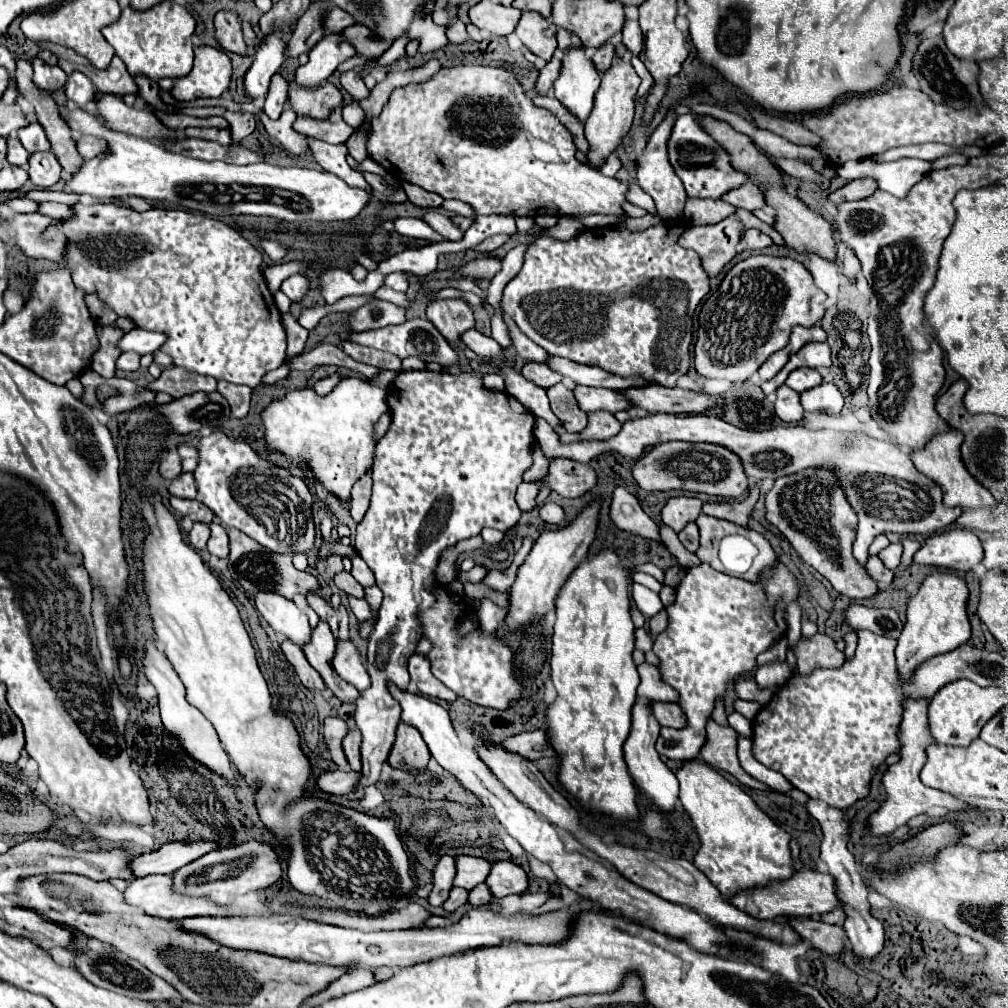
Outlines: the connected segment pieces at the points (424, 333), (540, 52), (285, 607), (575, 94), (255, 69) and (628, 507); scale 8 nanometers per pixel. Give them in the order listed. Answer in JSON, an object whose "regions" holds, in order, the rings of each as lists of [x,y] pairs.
{"regions":[[[[410,319],[410,321],[402,323],[402,325],[388,325],[388,327],[382,327],[382,329],[376,329],[376,331],[348,333],[348,339],[358,343],[358,345],[364,345],[364,347],[372,347],[372,349],[394,353],[400,359],[418,357],[424,363],[436,361],[444,369],[460,365],[460,353],[454,347],[450,347],[450,343],[442,337],[442,333],[436,329],[436,325],[432,321],[428,321],[428,319]]],[[[524,11],[516,25],[516,35],[520,41],[544,61],[548,61],[556,51],[556,31],[558,27],[554,23],[534,11]]],[[[260,591],[256,593],[256,609],[268,621],[268,625],[282,637],[290,639],[298,647],[310,643],[312,629],[308,625],[308,615],[302,613],[290,599],[278,593]]],[[[570,49],[562,57],[562,71],[554,83],[556,99],[584,123],[592,111],[594,95],[600,87],[600,75],[586,59],[584,49]]],[[[284,31],[270,33],[268,41],[256,51],[252,65],[244,75],[244,93],[258,107],[262,107],[264,103],[272,75],[278,71],[278,67],[286,59],[286,53],[284,53],[286,39],[288,39],[288,33]]],[[[616,485],[614,491],[612,491],[612,505],[610,505],[610,519],[622,529],[622,531],[628,531],[632,535],[640,535],[640,537],[646,537],[646,539],[656,539],[660,541],[658,537],[658,525],[644,513],[644,509],[640,507],[638,499],[622,485]]]]}

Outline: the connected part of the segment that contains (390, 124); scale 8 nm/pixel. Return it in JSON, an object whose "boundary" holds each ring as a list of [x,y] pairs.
{"boundary":[[[450,67],[450,69],[440,69],[434,79],[430,79],[428,83],[420,83],[420,85],[410,85],[410,87],[400,87],[394,89],[390,95],[388,105],[382,109],[382,113],[378,117],[372,119],[372,133],[368,137],[368,153],[374,161],[378,161],[390,175],[414,183],[426,191],[438,193],[444,199],[458,199],[464,201],[468,205],[474,207],[476,215],[490,215],[490,213],[498,213],[498,215],[528,215],[528,217],[538,217],[538,215],[554,215],[554,217],[564,217],[564,215],[578,215],[578,217],[586,217],[586,215],[624,215],[622,205],[626,203],[626,193],[628,193],[628,185],[618,181],[616,177],[606,177],[600,171],[580,163],[576,159],[576,147],[572,143],[572,135],[570,131],[546,109],[536,107],[530,97],[526,95],[526,91],[518,85],[518,81],[514,79],[512,71],[504,71],[504,69],[496,69],[496,67]]]}

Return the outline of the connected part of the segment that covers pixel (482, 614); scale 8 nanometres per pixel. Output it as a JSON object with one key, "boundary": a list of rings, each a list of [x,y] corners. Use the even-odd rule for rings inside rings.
{"boundary":[[[482,599],[482,607],[478,611],[478,623],[480,623],[480,629],[484,633],[494,633],[496,627],[502,623],[506,615],[506,609],[500,609],[498,605],[494,605],[490,599]]]}

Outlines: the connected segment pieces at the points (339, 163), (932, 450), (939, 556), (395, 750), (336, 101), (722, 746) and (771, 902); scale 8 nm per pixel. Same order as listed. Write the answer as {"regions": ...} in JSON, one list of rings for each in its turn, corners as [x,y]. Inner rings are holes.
{"regions":[[[[314,141],[310,143],[310,151],[314,155],[314,159],[318,161],[318,165],[328,171],[328,173],[334,173],[338,175],[344,183],[348,183],[350,187],[360,187],[364,191],[368,191],[370,199],[374,197],[372,193],[372,187],[368,187],[366,179],[362,177],[360,171],[352,169],[348,163],[346,163],[346,155],[348,155],[348,149],[344,145],[326,145],[324,141]]],[[[950,429],[948,435],[936,435],[936,439],[930,439],[922,451],[914,451],[912,461],[920,473],[930,477],[934,483],[938,483],[944,491],[944,505],[946,507],[960,507],[960,509],[994,509],[998,501],[980,485],[970,479],[970,473],[962,467],[962,461],[958,459],[958,447],[962,443],[962,435],[958,431]]],[[[950,529],[928,537],[914,555],[914,563],[928,567],[942,567],[954,571],[968,571],[984,557],[980,539],[966,529]]],[[[400,723],[396,729],[396,741],[390,751],[388,763],[396,769],[406,769],[406,771],[420,771],[426,769],[430,759],[430,751],[420,735],[412,725]]],[[[290,83],[288,93],[290,93],[288,99],[292,103],[292,109],[296,111],[298,117],[312,117],[312,119],[324,121],[330,117],[330,113],[336,107],[344,105],[342,93],[332,83],[324,83],[314,91],[306,91],[296,83]]],[[[710,721],[706,725],[706,731],[708,731],[706,743],[700,751],[700,757],[706,765],[710,765],[716,771],[724,771],[724,773],[734,775],[740,783],[744,783],[748,787],[773,791],[766,785],[754,781],[754,779],[746,779],[746,773],[740,767],[740,761],[738,761],[738,755],[736,755],[738,753],[738,733],[732,727],[720,727],[714,721]]],[[[806,867],[782,883],[770,883],[770,887],[742,891],[734,899],[730,899],[730,903],[734,903],[740,911],[746,911],[748,915],[754,915],[756,919],[772,919],[778,915],[788,915],[788,917],[822,915],[842,905],[836,893],[836,879],[832,879],[830,873],[822,873]]]]}

